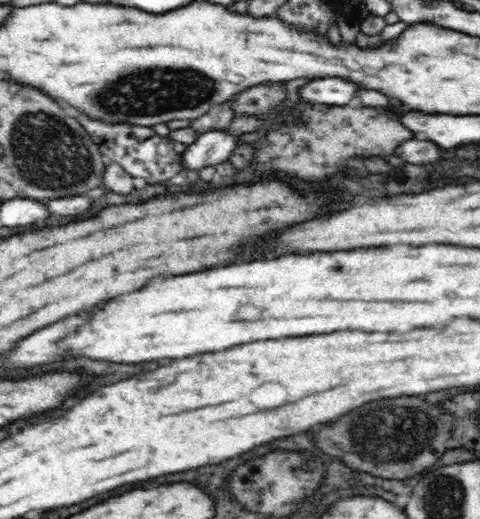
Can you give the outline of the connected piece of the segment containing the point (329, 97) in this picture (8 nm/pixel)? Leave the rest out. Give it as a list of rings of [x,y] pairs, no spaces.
[[[319,78],[305,83],[300,90],[303,103],[345,106],[361,88],[345,78]]]

